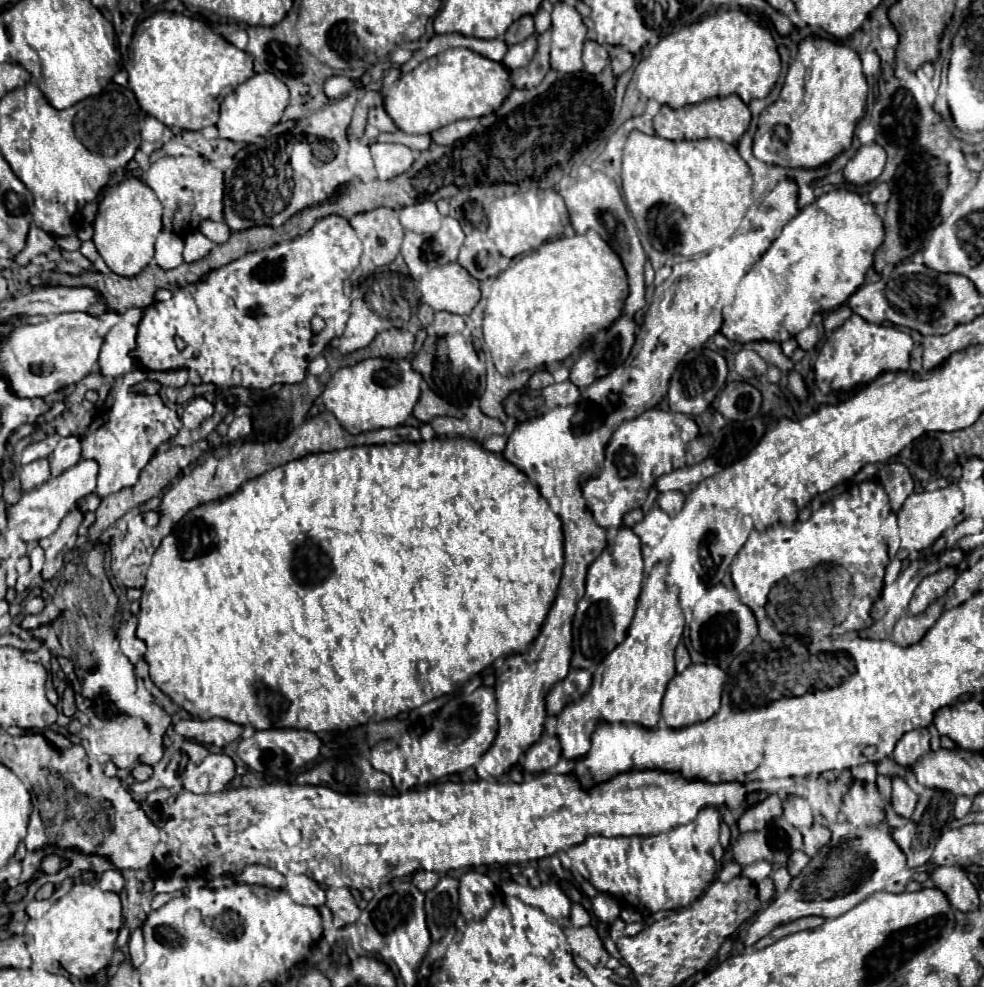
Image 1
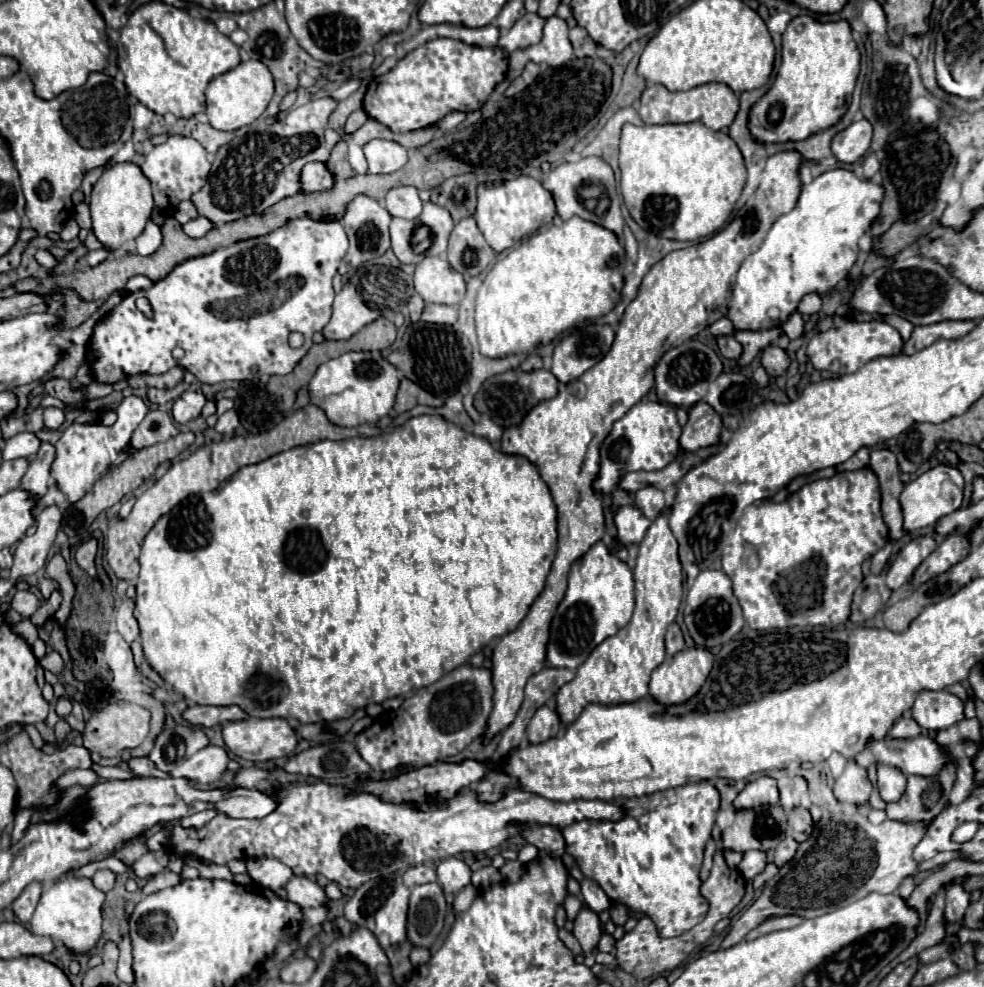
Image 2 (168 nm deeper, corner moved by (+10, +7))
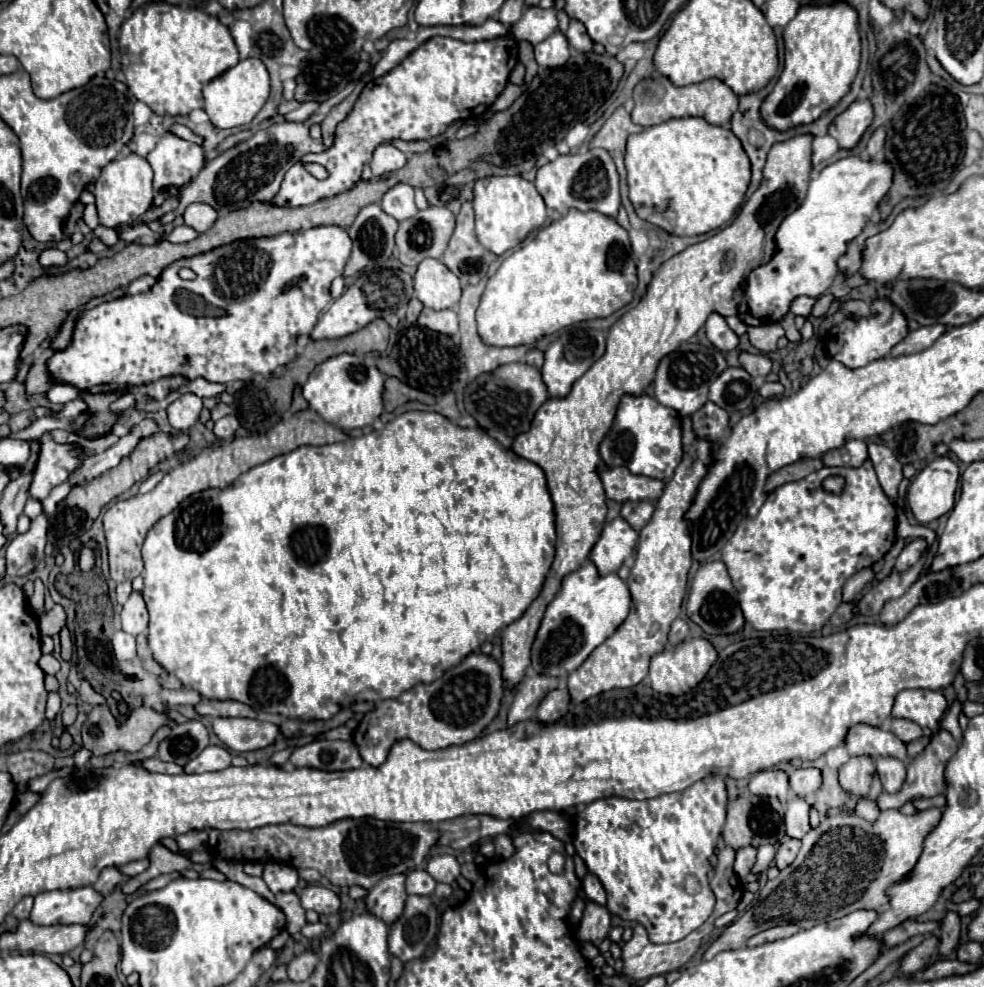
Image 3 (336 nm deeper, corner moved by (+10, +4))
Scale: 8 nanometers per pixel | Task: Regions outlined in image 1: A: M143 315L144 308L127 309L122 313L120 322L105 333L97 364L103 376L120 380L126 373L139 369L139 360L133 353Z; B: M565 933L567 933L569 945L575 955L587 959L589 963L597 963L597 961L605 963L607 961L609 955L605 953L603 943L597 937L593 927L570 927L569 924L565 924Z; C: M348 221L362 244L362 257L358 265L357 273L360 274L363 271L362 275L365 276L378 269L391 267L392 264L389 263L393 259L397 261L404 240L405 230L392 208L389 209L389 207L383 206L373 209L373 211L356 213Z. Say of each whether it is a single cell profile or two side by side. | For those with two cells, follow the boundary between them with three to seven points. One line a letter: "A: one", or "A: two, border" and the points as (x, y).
A: one
B: one
C: one

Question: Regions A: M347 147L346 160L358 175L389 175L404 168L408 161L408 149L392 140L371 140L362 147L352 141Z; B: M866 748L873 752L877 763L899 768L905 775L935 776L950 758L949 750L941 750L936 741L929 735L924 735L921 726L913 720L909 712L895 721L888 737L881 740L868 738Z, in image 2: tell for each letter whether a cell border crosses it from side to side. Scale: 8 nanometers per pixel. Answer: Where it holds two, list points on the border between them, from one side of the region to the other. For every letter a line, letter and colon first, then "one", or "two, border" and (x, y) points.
A: two, border (365, 146), (362, 149), (368, 163), (368, 170), (371, 173)
B: two, border (922, 733), (907, 738), (888, 736)

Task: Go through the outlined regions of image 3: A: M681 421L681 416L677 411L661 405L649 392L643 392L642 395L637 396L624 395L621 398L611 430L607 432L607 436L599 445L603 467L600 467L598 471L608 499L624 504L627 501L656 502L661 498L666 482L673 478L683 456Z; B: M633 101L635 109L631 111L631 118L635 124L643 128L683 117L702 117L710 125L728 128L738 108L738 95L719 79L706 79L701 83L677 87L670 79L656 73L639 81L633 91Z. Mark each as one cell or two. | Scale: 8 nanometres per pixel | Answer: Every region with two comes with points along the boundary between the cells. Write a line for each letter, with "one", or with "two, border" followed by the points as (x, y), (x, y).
A: two, border (603, 466), (626, 466), (633, 473), (659, 478), (665, 482)
B: one

